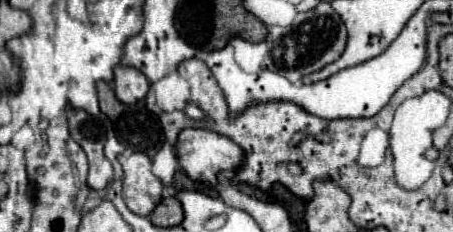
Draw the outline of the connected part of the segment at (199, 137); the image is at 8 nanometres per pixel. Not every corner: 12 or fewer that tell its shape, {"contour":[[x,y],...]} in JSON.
{"contour":[[185,128],[177,154],[189,178],[217,184],[237,170],[241,146],[211,130]]}

